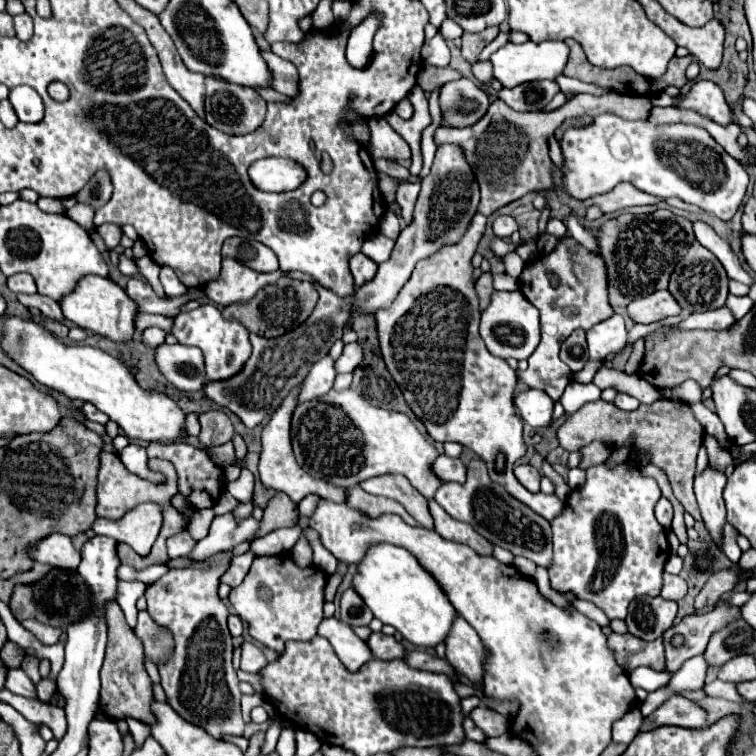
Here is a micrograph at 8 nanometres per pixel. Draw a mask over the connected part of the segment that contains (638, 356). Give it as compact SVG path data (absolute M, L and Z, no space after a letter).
M640 338L640 340L636 340L634 346L632 346L632 354L630 354L628 362L626 362L626 370L624 370L624 372L628 372L628 374L638 372L638 366L640 366L640 362L642 362L642 356L644 356L644 340Z

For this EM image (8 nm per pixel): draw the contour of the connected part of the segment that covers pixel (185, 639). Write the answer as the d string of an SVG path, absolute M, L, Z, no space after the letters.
M230 560L212 568L170 570L146 588L148 614L172 630L176 648L168 662L160 664L162 688L168 704L184 720L202 726L214 738L222 734L244 734L236 670L232 668L232 636L226 626L228 610L218 598L218 578Z

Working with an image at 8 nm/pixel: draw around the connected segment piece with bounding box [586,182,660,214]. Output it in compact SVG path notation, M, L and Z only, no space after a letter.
M622 182L614 190L610 190L608 194L602 194L602 196L596 196L596 198L588 198L586 206L598 204L604 214L610 214L610 212L618 212L618 210L624 210L624 208L630 208L630 206L658 204L658 202L660 202L660 198L638 190L630 182Z

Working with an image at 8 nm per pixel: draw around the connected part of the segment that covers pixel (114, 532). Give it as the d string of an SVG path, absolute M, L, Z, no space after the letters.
M146 503L136 506L134 510L130 510L122 520L104 520L104 518L96 518L94 522L94 532L96 534L102 534L102 536L110 536L118 542L126 542L130 544L138 554L148 554L148 550L152 548L154 544L154 538L158 536L158 530L160 530L160 524L162 524L162 508L156 504Z

